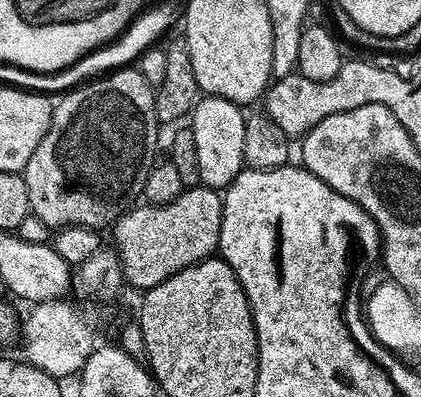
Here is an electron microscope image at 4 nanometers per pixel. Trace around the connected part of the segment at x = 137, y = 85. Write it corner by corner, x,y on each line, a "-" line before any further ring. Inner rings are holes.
124,67
88,80
86,83
80,83
66,90
58,100
54,102
51,111
49,131
45,131
41,143
37,143
37,151
33,151
29,163
22,171
25,187
29,187
29,203
31,204
32,214
46,223
51,231
64,229
66,225
80,225
81,227
102,230
103,225
110,226
115,218
120,216
128,206
138,202
143,197
145,179
149,179
149,171
157,164
155,148
159,145
161,126
155,110
155,89
149,83
145,83
145,75
141,75
138,68

